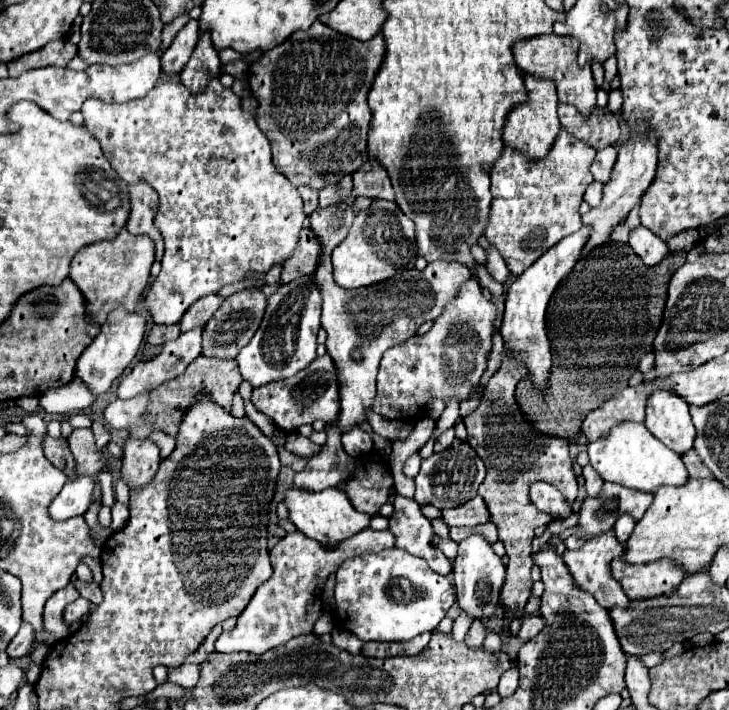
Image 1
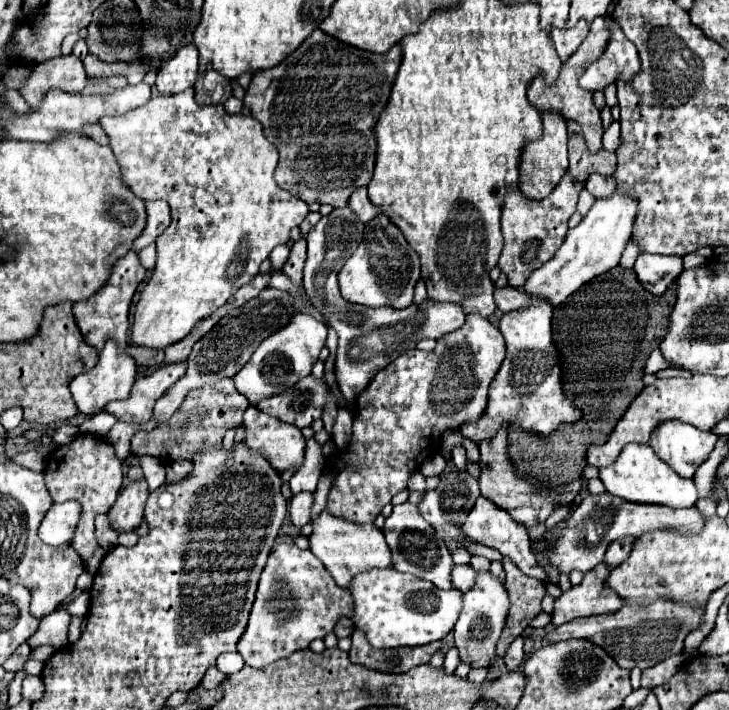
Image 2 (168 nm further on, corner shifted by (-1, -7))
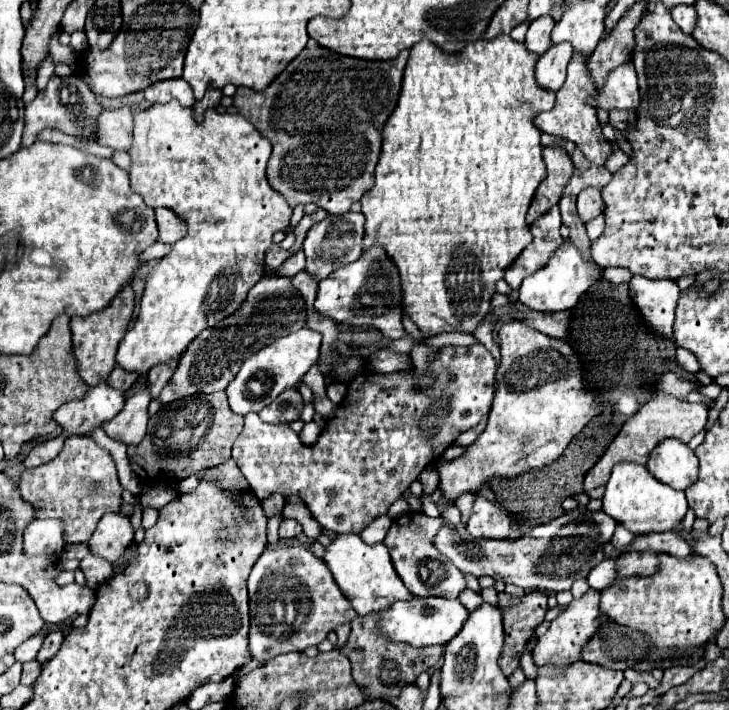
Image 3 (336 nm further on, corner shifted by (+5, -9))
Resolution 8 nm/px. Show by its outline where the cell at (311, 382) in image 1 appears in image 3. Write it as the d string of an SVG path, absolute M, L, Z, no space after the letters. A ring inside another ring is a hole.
M286 389L284 393L280 393L280 397L276 397L276 401L272 401L272 405L264 407L258 415L264 423L292 423L300 417L302 407L304 403L298 389Z

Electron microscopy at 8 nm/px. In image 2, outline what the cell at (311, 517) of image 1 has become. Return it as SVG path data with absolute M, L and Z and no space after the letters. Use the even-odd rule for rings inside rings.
M322 511L316 519L312 519L312 533L308 537L310 551L322 559L326 569L332 573L334 581L340 587L348 587L350 579L356 573L368 571L372 567L392 567L390 549L384 541L382 531L376 525L356 525L342 517L332 515L330 511Z

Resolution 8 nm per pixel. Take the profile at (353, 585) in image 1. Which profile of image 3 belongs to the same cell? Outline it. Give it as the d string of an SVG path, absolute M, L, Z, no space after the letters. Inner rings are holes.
M414 597L410 603L400 601L394 603L392 609L374 615L386 639L404 641L414 647L446 645L448 641L452 641L452 637L456 637L456 633L464 627L464 621L468 619L468 611L458 599L442 599L442 597L428 597L428 599Z

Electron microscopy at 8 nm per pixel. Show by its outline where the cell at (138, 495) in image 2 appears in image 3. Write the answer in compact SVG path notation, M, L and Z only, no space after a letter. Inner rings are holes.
M108 513L100 519L94 535L88 541L88 549L92 555L106 559L108 563L116 563L128 545L134 539L134 529L130 525L130 517L124 513Z

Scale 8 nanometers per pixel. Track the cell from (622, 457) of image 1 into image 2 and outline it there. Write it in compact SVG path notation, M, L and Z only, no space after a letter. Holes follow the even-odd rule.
M628 443L612 465L600 469L600 479L606 491L610 491L612 495L624 501L660 503L668 507L692 507L698 499L694 481L682 479L666 461L654 455L654 449L650 445L642 445L642 443Z

